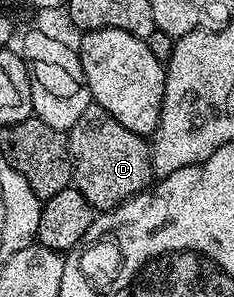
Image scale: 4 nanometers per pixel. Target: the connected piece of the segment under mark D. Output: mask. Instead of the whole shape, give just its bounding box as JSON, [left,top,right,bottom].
[67,104,152,212]

